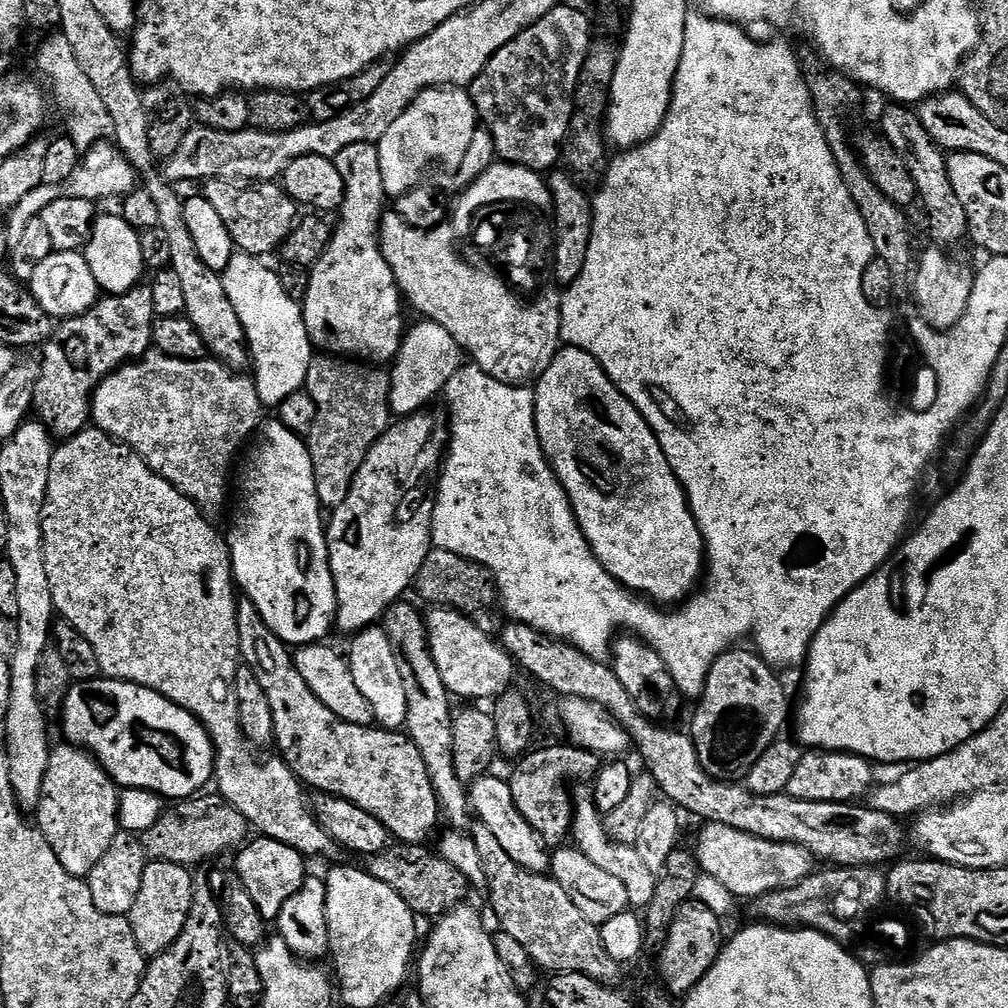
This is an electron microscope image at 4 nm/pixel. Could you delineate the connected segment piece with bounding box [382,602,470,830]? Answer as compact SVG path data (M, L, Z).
M397 602L391 604L387 612L382 617L382 627L387 632L390 642L396 647L396 654L400 657L400 669L404 675L404 685L406 686L406 722L404 728L407 736L412 739L414 746L422 754L426 762L426 768L430 774L430 782L436 791L436 801L440 804L440 811L443 819L449 820L453 829L464 830L470 824L470 796L466 791L466 784L460 780L455 772L454 754L454 730L452 729L454 709L452 710L453 697L444 684L442 674L432 657L432 647L428 644L428 621L425 613L419 612L412 604Z

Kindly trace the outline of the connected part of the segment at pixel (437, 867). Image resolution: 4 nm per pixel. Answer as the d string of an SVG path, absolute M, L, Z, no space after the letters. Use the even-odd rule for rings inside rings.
M393 843L386 851L367 861L367 871L380 882L386 883L399 894L417 917L439 918L454 908L459 908L470 892L470 885L450 862L446 862L435 851L427 852L424 844Z

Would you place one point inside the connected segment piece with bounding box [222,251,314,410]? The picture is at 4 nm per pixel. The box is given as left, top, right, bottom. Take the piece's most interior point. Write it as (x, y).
(273, 321)

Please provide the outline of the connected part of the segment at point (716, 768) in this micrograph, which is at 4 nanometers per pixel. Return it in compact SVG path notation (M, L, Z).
M733 646L725 650L721 656L716 659L714 666L710 666L710 674L706 678L706 686L704 687L703 696L699 697L696 708L696 714L692 718L692 728L690 727L690 735L698 758L702 762L702 770L706 770L706 774L710 774L716 780L726 780L729 782L744 782L747 781L750 770L754 770L754 762L758 762L758 758L762 758L762 754L766 754L766 750L772 743L781 735L780 732L784 728L784 723L789 723L790 712L788 716L788 696L784 693L784 684L776 677L777 669L769 664L767 660L761 658L759 652L749 650L747 652L744 646Z

